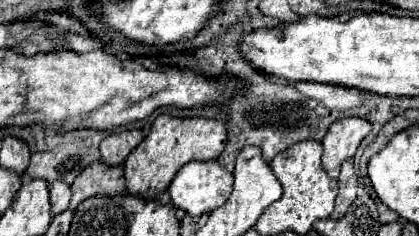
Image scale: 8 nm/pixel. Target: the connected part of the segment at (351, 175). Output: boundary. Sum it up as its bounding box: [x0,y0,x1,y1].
[331,160,357,220]

